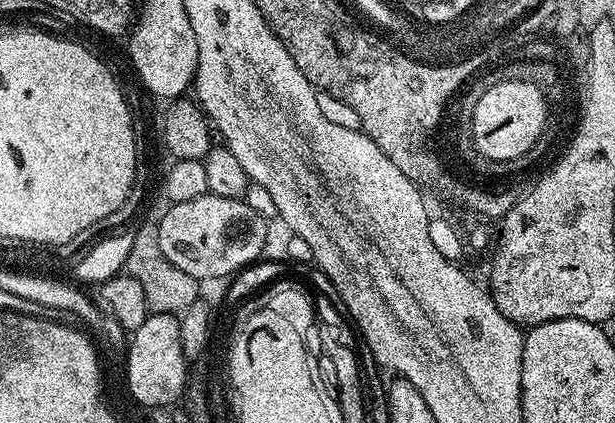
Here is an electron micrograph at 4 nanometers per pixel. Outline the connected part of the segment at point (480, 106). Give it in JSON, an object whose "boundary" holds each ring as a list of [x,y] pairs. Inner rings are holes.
{"boundary":[[[500,78],[495,82],[493,87],[481,97],[480,101],[477,102],[477,107],[473,109],[471,135],[474,143],[474,150],[478,152],[480,156],[489,159],[522,160],[524,158],[523,154],[542,137],[543,126],[549,123],[549,108],[547,109],[547,103],[549,103],[548,96],[539,83],[505,81]]]}

